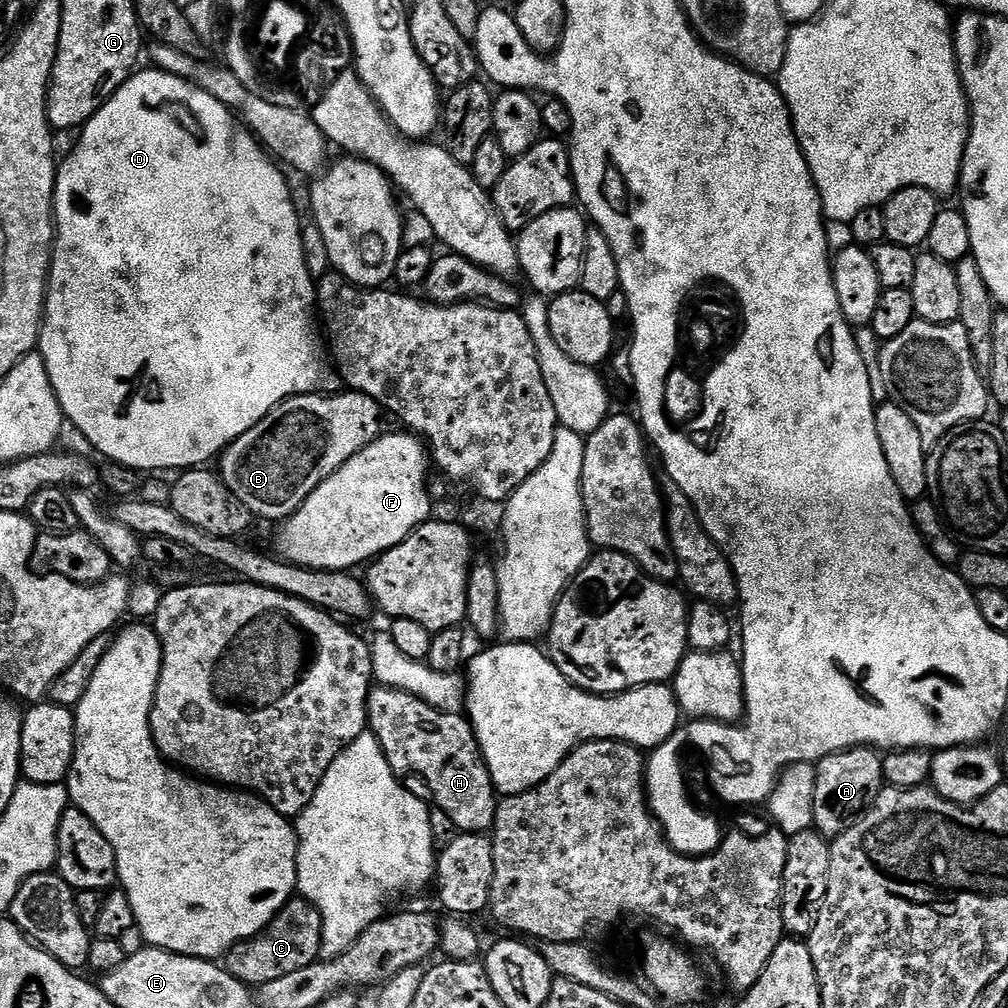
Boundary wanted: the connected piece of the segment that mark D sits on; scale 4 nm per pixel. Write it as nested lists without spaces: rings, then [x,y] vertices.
[[[151,70],[129,76],[128,80],[101,108],[88,119],[88,123],[79,129],[80,141],[72,148],[72,153],[65,160],[59,161],[56,170],[56,198],[54,201],[54,223],[56,226],[56,239],[52,246],[52,266],[48,269],[46,281],[46,295],[44,297],[44,322],[40,326],[40,343],[38,351],[46,362],[46,370],[50,374],[50,382],[54,386],[54,394],[60,403],[67,423],[72,424],[101,452],[105,461],[122,464],[130,469],[135,469],[140,474],[160,474],[163,468],[176,468],[187,470],[197,466],[207,465],[207,460],[215,461],[220,453],[232,444],[246,430],[250,430],[270,410],[274,410],[289,396],[311,396],[313,394],[336,394],[341,391],[342,381],[336,373],[330,359],[330,353],[322,339],[321,329],[318,327],[318,312],[316,307],[316,280],[307,272],[306,259],[303,254],[302,221],[296,213],[296,204],[292,201],[292,192],[284,181],[281,169],[274,163],[273,157],[258,143],[255,136],[248,131],[243,123],[238,122],[232,109],[226,107],[218,98],[210,98],[206,90],[186,82],[169,72]]]

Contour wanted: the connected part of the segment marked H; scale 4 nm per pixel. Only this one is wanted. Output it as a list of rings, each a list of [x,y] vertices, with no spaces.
[[[376,686],[368,693],[368,728],[378,738],[393,772],[397,774],[417,772],[428,783],[428,792],[433,800],[431,803],[450,816],[457,833],[488,834],[496,827],[498,793],[492,784],[490,770],[486,766],[484,755],[480,753],[478,738],[467,715],[460,712],[440,712],[434,706],[402,690]]]

